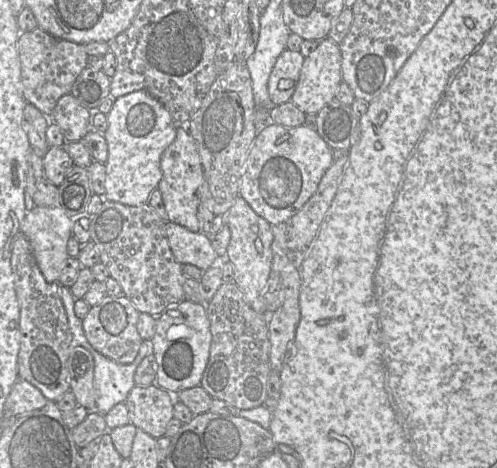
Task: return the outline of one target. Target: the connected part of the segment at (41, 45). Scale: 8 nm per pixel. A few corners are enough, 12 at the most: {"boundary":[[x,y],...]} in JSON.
{"boundary":[[37,27],[17,50],[24,99],[50,116],[87,66],[84,44]]}

